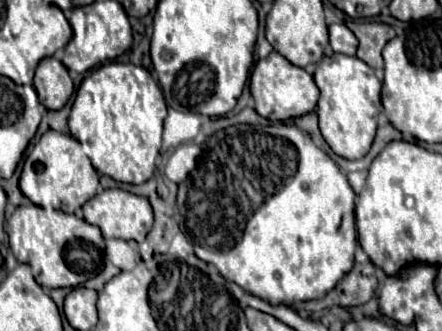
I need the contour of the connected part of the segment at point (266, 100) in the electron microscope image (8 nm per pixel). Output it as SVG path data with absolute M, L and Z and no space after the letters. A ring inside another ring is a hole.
M271 51L265 59L257 61L251 73L249 89L255 99L255 111L261 117L271 119L271 121L289 121L289 119L303 117L317 107L317 99L319 99L319 89L313 77L305 69L289 63L277 51Z

